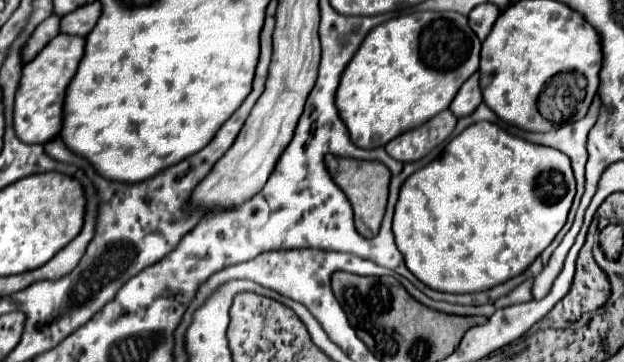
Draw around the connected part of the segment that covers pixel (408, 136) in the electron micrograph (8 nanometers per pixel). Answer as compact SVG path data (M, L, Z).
M447 109L429 119L429 123L423 123L417 129L411 129L411 133L403 133L395 137L391 143L385 145L385 151L401 163L413 163L425 157L433 147L437 147L441 141L445 141L453 129L455 129L457 117Z

